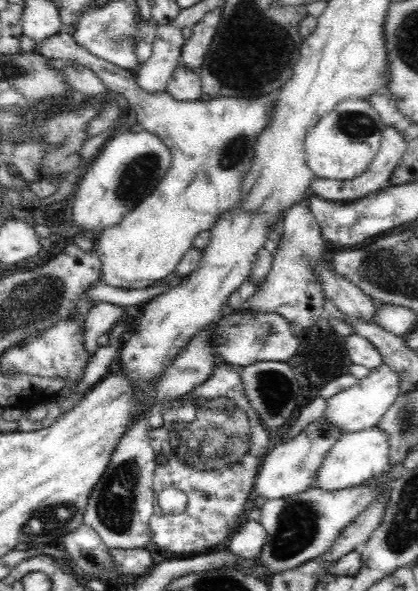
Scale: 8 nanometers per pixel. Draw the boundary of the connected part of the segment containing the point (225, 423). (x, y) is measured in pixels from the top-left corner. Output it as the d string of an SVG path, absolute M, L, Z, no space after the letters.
M217 362L213 374L189 390L185 396L169 398L163 406L157 406L163 418L159 427L148 430L150 445L155 460L166 460L167 464L157 464L153 476L153 496L156 498L166 488L183 490L187 495L187 504L182 514L169 515L158 507L154 508L149 520L150 536L153 542L164 551L186 556L203 555L212 546L225 542L235 532L235 524L243 514L257 468L268 454L269 432L260 421L259 415L250 405L245 394L240 368Z

